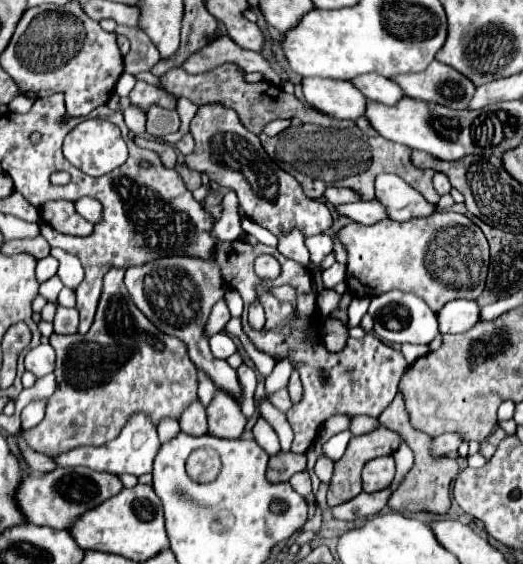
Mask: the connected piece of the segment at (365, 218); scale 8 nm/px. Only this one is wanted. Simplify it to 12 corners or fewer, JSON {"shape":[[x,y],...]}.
{"shape":[[356,201],[334,207],[338,215],[358,223],[386,219],[378,201]]}

